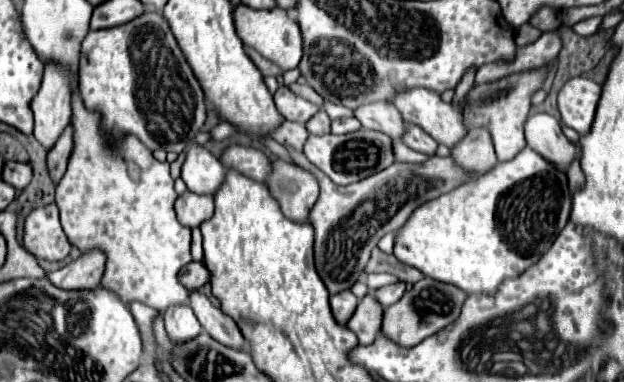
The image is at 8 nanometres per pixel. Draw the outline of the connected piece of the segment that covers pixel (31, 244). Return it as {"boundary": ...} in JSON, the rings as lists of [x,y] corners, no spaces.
{"boundary":[[[54,202],[42,208],[34,208],[24,218],[22,242],[30,254],[48,262],[60,262],[70,254],[72,244],[60,226],[58,208]]]}

